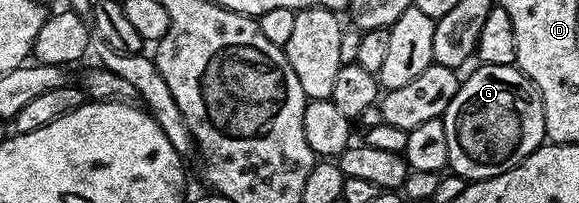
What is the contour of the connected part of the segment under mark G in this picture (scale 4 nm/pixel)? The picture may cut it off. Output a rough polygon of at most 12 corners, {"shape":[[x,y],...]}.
{"shape":[[515,65],[464,76],[442,115],[468,183],[544,144],[535,85]]}

